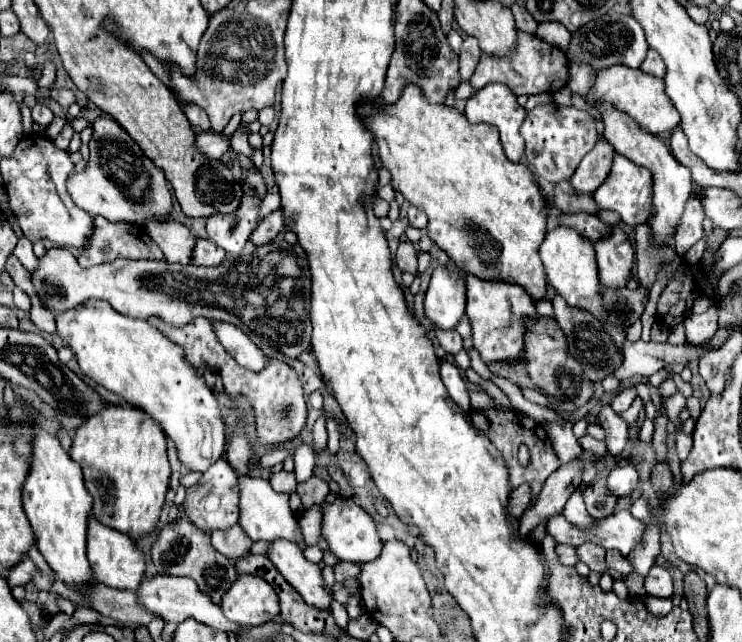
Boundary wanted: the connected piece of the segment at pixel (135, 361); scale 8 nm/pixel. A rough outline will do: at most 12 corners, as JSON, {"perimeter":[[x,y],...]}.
{"perimeter":[[55,317],[85,375],[161,421],[179,461],[225,453],[213,389],[147,321]]}

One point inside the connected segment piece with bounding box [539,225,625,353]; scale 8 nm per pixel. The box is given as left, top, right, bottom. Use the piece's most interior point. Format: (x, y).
(569, 258)

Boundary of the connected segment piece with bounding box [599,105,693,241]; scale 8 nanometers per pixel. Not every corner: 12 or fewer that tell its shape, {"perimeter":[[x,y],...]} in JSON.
{"perimeter":[[599,105],[603,137],[653,173],[655,241],[669,241],[691,171],[627,113]]}

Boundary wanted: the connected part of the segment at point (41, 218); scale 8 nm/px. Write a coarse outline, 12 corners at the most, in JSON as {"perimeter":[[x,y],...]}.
{"perimeter":[[27,135],[1,175],[23,235],[85,247],[69,153]]}

